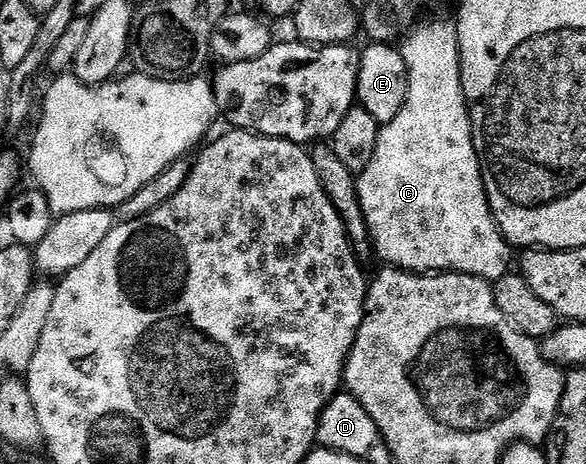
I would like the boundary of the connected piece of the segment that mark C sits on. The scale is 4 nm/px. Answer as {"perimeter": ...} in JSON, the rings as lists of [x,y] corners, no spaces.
{"perimeter":[[[451,19],[432,20],[429,24],[423,24],[421,23],[419,26],[411,29],[402,40],[404,61],[408,63],[408,93],[406,94],[406,102],[402,106],[398,118],[394,118],[394,122],[381,127],[378,146],[374,150],[374,158],[370,158],[370,166],[366,166],[366,170],[359,173],[356,182],[356,189],[360,195],[360,205],[368,226],[368,234],[375,255],[377,257],[381,256],[384,259],[383,263],[385,265],[417,274],[461,272],[462,274],[477,276],[489,282],[495,282],[509,275],[510,268],[508,268],[508,263],[512,260],[513,249],[508,241],[504,239],[500,228],[496,224],[496,219],[492,216],[492,208],[488,204],[488,195],[484,189],[480,159],[476,153],[474,138],[472,137],[472,123],[468,117],[468,103],[464,101],[464,91],[462,90],[460,43],[458,42],[456,25]]]}

